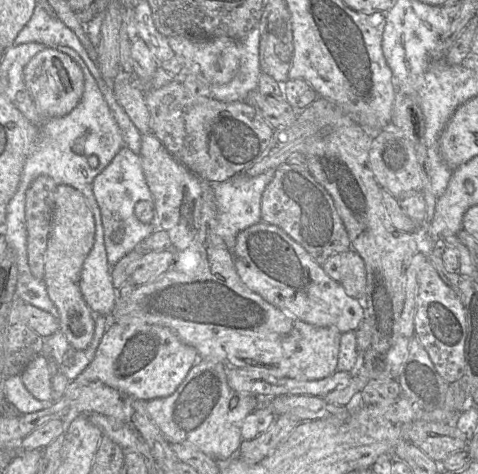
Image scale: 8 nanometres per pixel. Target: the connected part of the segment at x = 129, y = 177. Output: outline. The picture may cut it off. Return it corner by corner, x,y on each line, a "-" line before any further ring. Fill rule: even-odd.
122,147
115,155
109,165
95,177
93,181
93,193
99,205
102,225
104,230
104,245
107,255
107,261
110,269
125,255
138,248
144,241
156,230
153,223
144,224
135,216
135,205
140,201
152,203
153,197
148,188
145,175
142,169
140,155
135,154
127,147
-
117,234
121,236
121,242
116,244
112,241
111,236

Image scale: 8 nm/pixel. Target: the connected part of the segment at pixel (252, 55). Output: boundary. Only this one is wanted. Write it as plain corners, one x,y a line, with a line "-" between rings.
257,26
240,42
240,63
237,74
227,84
211,85
212,98
221,102
245,101
248,94
257,89
261,73
259,64
259,41
260,31

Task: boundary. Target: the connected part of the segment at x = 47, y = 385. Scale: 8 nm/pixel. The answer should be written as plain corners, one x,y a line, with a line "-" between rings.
38,355
20,374
21,381
27,391
41,402
56,402
52,399
51,373
43,355

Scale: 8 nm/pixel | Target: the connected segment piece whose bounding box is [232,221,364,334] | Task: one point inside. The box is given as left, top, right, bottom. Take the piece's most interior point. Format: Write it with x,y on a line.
271,264

